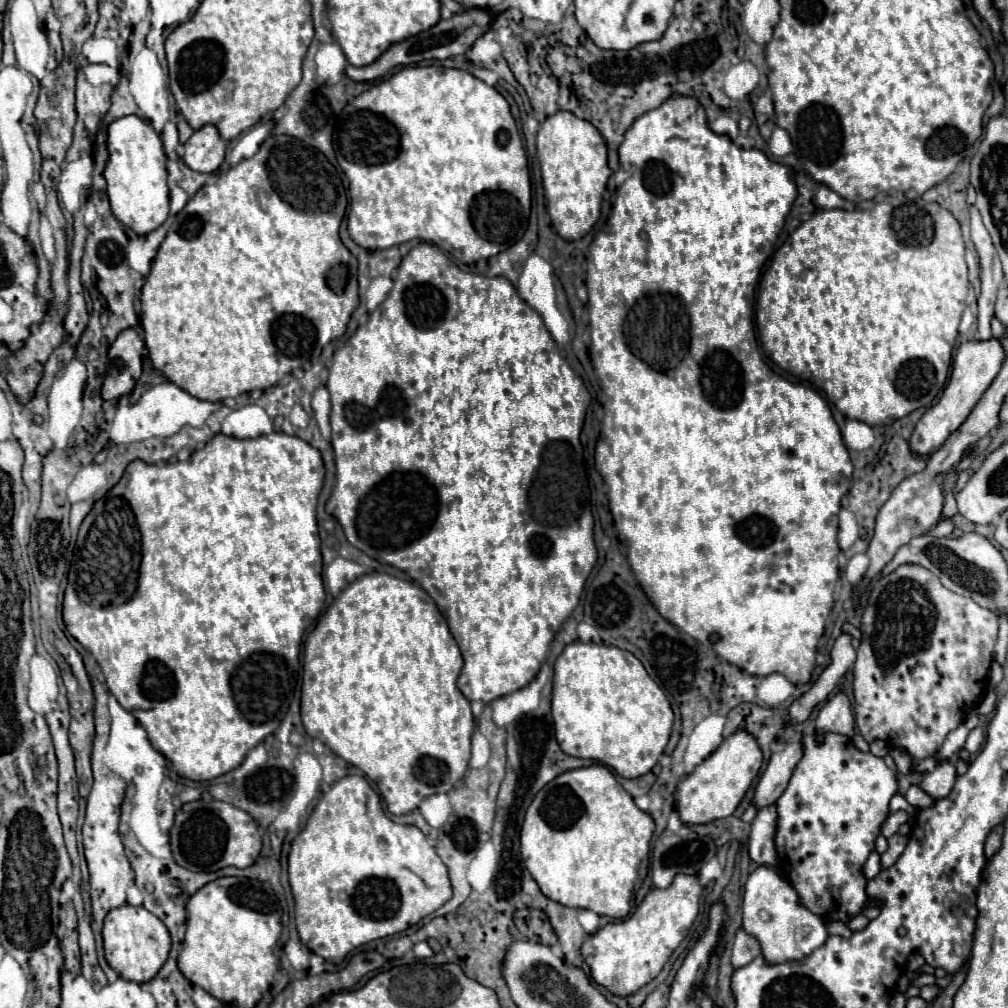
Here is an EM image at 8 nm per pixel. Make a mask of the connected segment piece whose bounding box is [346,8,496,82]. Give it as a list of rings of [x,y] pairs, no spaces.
[[[470,8],[470,10],[462,10],[460,14],[454,14],[452,18],[448,20],[440,20],[438,24],[434,24],[434,28],[426,30],[426,32],[420,32],[418,36],[412,36],[410,40],[404,40],[404,42],[398,42],[398,44],[392,44],[374,64],[368,64],[368,66],[362,66],[362,68],[356,68],[356,66],[348,66],[346,68],[346,74],[352,78],[352,80],[358,80],[358,82],[366,82],[366,80],[376,80],[384,74],[388,74],[394,66],[408,66],[408,64],[418,64],[422,60],[446,60],[450,56],[460,56],[464,52],[468,52],[472,48],[472,44],[488,32],[490,24],[494,22],[496,14],[486,10],[486,8]]]

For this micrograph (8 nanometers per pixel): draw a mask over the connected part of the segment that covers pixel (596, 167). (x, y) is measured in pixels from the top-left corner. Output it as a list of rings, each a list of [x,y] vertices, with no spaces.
[[[556,112],[540,126],[536,146],[552,228],[564,240],[578,240],[600,218],[602,192],[612,174],[606,162],[604,138],[588,120],[576,118],[572,112]]]

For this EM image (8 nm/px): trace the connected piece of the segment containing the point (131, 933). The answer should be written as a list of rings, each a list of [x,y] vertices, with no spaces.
[[[118,906],[108,912],[102,928],[106,960],[112,970],[118,972],[120,978],[132,982],[148,982],[156,976],[170,952],[170,934],[162,920],[158,920],[144,906]]]

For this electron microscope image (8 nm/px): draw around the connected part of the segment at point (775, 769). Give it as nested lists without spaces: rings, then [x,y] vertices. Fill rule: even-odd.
[[[802,740],[788,742],[784,750],[772,754],[768,768],[766,768],[764,776],[760,778],[756,792],[754,792],[754,804],[758,808],[770,806],[780,798],[780,794],[786,790],[790,776],[792,776],[796,764],[800,762],[802,754],[804,754]]]

